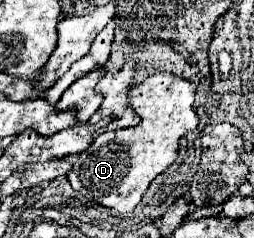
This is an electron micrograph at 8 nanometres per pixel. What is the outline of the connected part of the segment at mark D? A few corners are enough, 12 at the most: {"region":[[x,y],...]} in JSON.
{"region":[[193,81],[129,93],[143,123],[99,135],[69,171],[89,201],[131,213],[199,125]]}

